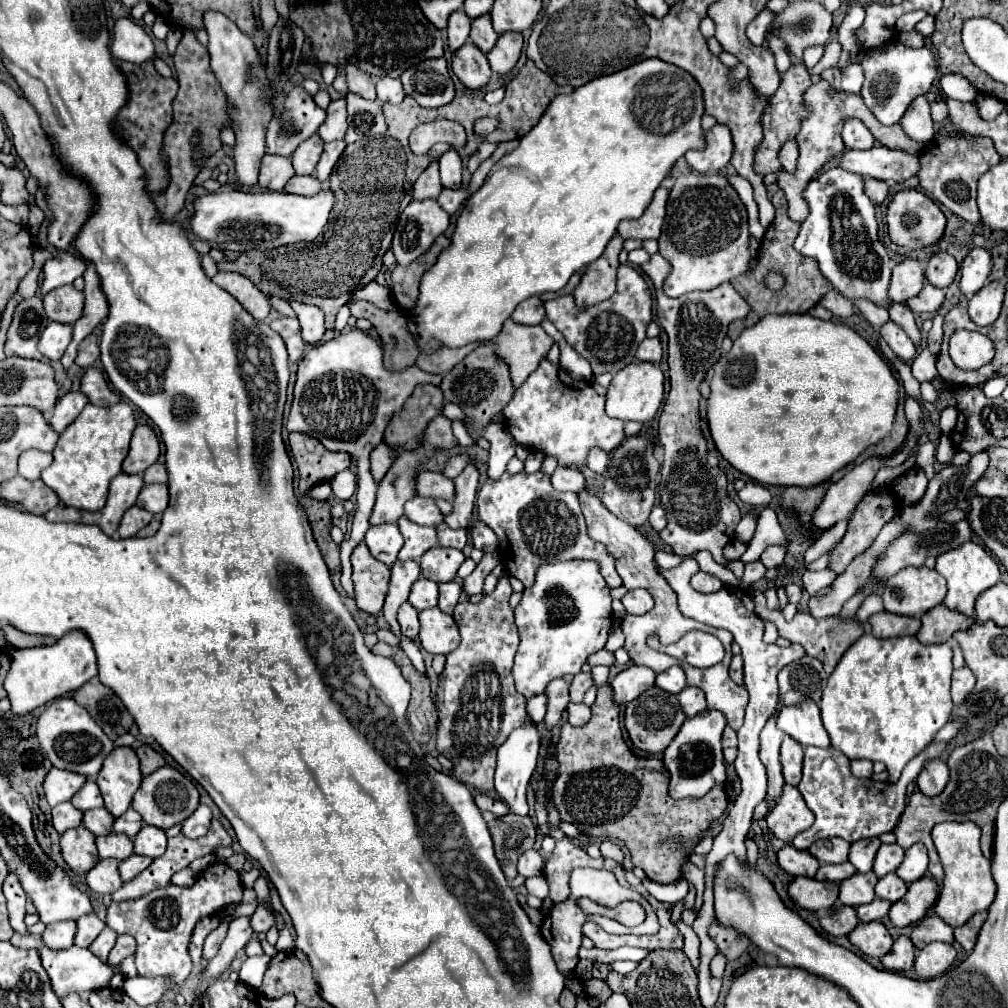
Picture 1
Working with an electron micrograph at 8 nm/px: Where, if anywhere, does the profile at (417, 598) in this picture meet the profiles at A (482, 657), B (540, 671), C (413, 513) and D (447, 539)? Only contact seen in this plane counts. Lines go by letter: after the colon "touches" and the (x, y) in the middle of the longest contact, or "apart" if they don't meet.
A: apart
B: apart
C: apart
D: apart

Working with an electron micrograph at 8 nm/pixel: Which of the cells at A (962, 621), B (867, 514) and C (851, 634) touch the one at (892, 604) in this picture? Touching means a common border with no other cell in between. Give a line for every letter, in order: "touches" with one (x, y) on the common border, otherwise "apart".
A: touches (931, 608)
B: apart
C: apart

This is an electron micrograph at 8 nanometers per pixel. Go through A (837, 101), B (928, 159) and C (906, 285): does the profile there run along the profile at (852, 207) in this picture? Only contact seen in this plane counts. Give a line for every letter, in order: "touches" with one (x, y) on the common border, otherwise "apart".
A: touches (805, 200)
B: apart
C: touches (887, 292)

